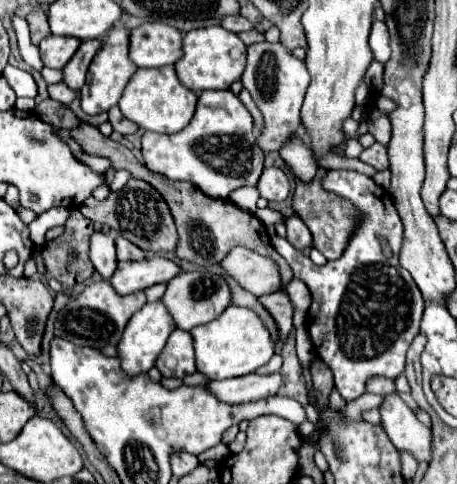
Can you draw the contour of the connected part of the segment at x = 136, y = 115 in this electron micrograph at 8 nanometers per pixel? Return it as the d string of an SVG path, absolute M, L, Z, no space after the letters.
M162 66L162 68L138 68L136 74L130 78L128 86L124 88L124 94L118 102L118 108L122 114L136 122L144 130L152 130L158 134L174 134L182 130L194 116L198 96L184 88L174 72L174 66Z

